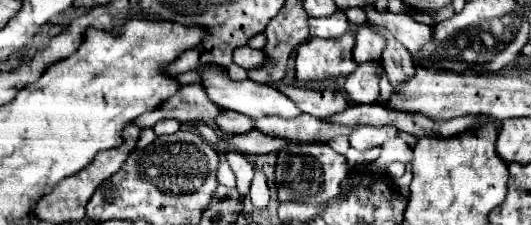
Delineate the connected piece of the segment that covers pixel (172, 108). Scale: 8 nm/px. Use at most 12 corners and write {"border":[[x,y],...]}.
{"border":[[186,84],[160,110],[140,116],[140,128],[174,118],[212,122],[222,110],[202,84]]}

